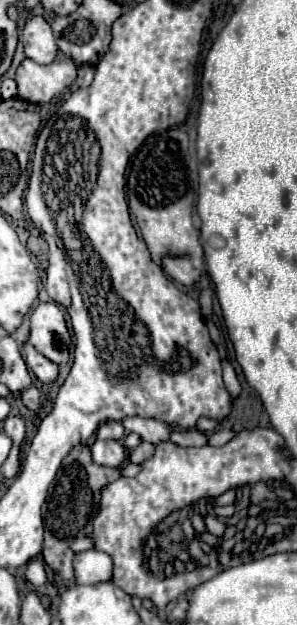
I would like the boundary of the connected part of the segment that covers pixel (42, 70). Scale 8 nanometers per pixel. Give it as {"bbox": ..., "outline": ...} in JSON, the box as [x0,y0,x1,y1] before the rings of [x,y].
{"bbox":[16,55,76,103],"outline":[[[62,55],[50,65],[38,65],[32,59],[24,59],[16,69],[18,97],[30,103],[48,103],[76,81],[76,71],[76,63]]]}

